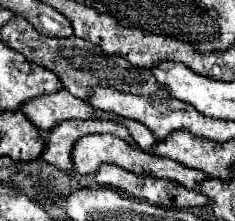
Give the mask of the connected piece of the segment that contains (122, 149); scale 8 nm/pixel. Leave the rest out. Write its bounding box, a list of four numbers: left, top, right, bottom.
[73,135,207,189]

